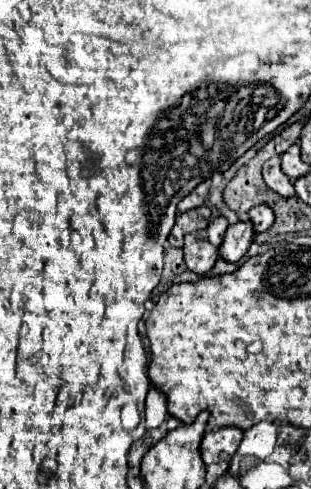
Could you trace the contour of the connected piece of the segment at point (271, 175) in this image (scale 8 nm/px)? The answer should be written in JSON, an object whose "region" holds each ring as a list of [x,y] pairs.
{"region":[[[274,156],[272,160],[266,160],[266,164],[264,164],[264,180],[280,196],[284,196],[284,198],[294,196],[294,184],[280,170],[280,156]]]}

